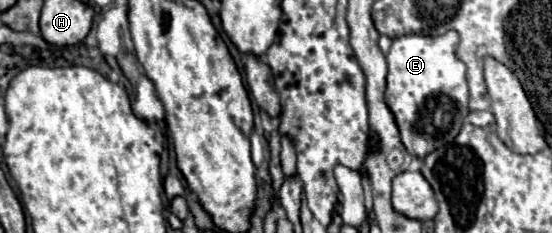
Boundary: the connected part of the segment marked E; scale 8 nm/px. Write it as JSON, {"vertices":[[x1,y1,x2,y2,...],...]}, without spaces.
{"vertices":[[455,31,443,37,403,35,393,41,387,53,387,89,385,101,395,117,405,149,423,159,427,153,451,143,465,117,469,115,469,89,465,65,455,57,459,35]]}

